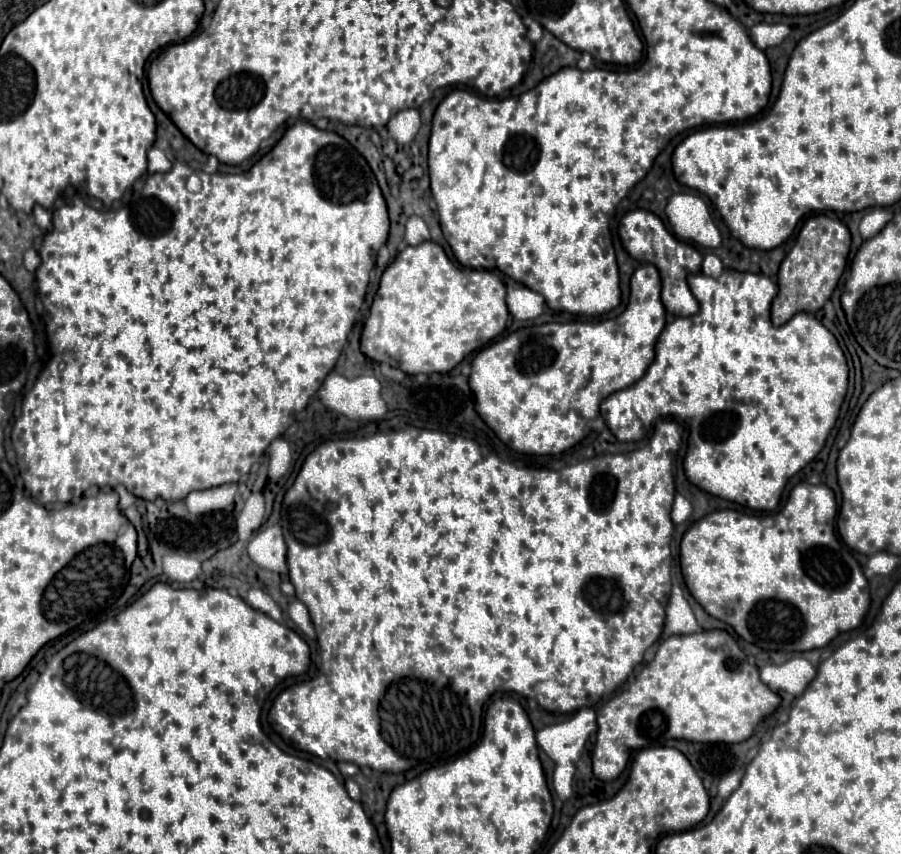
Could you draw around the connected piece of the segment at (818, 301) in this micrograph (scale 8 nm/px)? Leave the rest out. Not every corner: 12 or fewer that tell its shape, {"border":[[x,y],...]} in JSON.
{"border":[[805,220],[779,268],[773,326],[823,308],[847,266],[851,234]]}

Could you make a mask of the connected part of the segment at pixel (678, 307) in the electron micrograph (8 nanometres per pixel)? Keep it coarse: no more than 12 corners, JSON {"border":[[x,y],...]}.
{"border":[[647,210],[627,212],[619,238],[639,262],[657,266],[673,316],[699,302],[687,276],[703,256]]}

